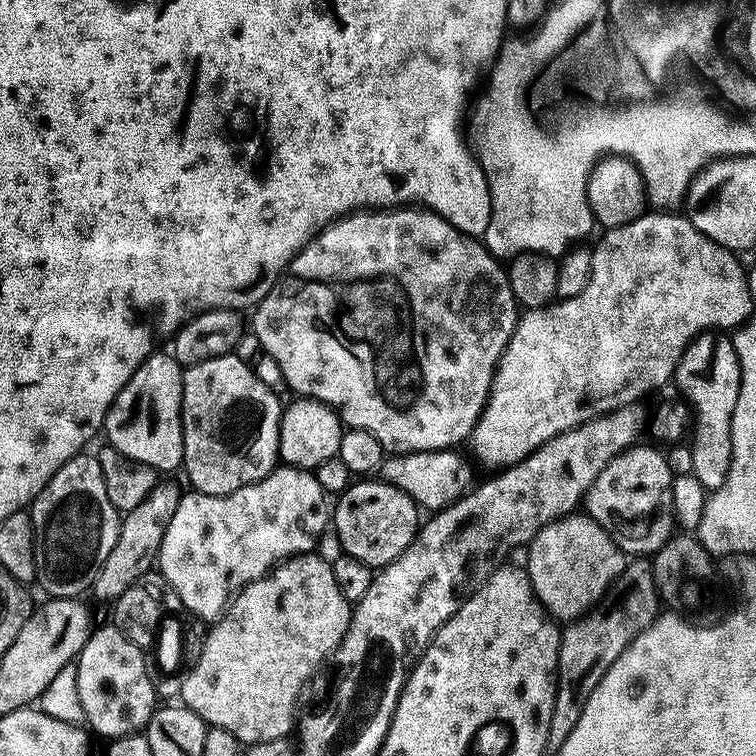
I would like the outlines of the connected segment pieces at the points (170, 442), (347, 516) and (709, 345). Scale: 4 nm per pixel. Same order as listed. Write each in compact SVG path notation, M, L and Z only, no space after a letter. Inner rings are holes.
M157 350L134 370L130 382L122 386L118 398L108 408L104 418L103 435L108 435L107 443L116 448L126 458L142 462L146 466L155 468L157 473L172 474L184 463L184 431L182 430L182 390L184 389L184 368L167 351Z
M364 478L350 484L337 500L337 504L335 501L332 508L332 530L333 533L336 532L338 542L342 546L341 551L355 560L362 561L368 567L381 568L396 560L412 544L413 538L419 531L419 505L416 505L408 494L393 484L385 484L379 478Z
M709 330L695 336L686 346L686 350L678 362L674 384L680 387L680 392L684 395L682 400L690 409L691 419L692 416L696 419L696 425L693 428L691 425L690 428L690 436L692 432L691 475L696 476L698 482L702 482L702 486L706 489L720 488L722 482L726 482L726 474L730 470L730 462L732 461L732 419L734 418L734 406L738 402L738 390L740 389L740 363L731 339L716 330Z

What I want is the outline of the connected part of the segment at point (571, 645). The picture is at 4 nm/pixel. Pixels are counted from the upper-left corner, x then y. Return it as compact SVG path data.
M641 550L639 554L627 554L621 559L618 570L602 586L602 590L585 608L579 609L572 620L560 633L560 667L556 673L556 697L554 698L554 714L548 731L549 745L558 746L566 742L566 738L574 730L574 726L582 718L598 682L610 670L610 666L622 654L622 650L635 638L638 630L650 622L657 612L661 611L662 601L658 582L656 581L656 553Z

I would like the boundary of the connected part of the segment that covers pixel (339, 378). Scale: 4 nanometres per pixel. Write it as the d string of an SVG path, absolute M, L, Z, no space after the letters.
M401 206L395 210L361 210L329 224L322 232L316 233L315 240L307 244L299 259L320 260L324 272L336 272L336 280L323 284L316 276L288 276L277 280L276 285L255 305L251 313L252 324L256 327L256 340L268 351L276 363L280 376L296 391L300 398L321 400L329 408L335 408L336 415L348 428L366 430L382 442L385 453L439 452L452 450L471 437L474 426L488 400L496 367L516 329L518 305L508 285L508 273L501 261L493 256L475 236L467 236L450 222L442 219L437 212L419 206Z

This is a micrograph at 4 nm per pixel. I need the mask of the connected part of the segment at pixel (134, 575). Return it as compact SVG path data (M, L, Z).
M164 478L154 486L154 490L150 490L150 494L146 494L146 498L142 498L142 502L138 502L138 506L134 506L134 510L123 513L118 542L96 575L94 593L98 599L115 602L131 584L157 567L162 538L166 538L166 526L170 526L170 518L174 518L174 510L178 510L181 495L182 488L172 478Z

